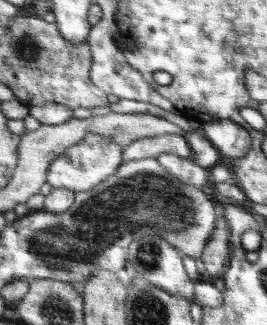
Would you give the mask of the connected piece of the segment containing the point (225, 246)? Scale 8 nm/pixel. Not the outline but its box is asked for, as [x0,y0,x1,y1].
[199,217,230,282]

